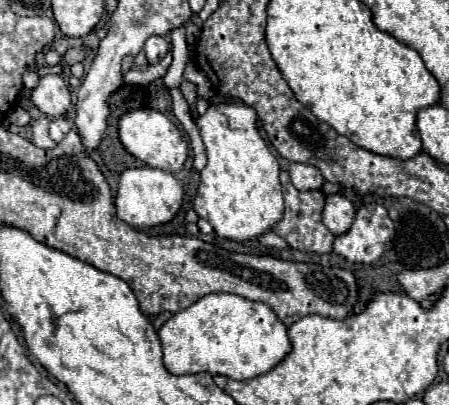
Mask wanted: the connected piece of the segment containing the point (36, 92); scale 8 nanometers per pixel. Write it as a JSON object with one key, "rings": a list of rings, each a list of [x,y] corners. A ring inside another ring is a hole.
{"rings":[[[47,74],[39,78],[37,86],[31,92],[31,100],[41,114],[49,118],[59,118],[67,112],[71,104],[71,94],[61,76]]]}

